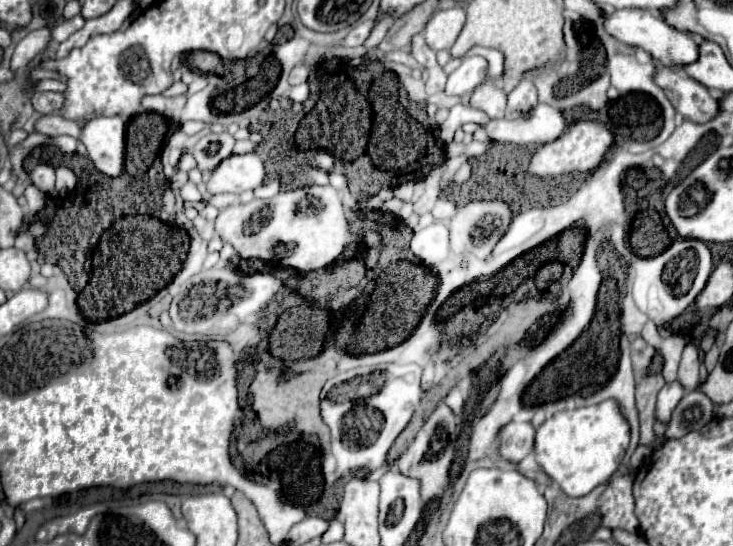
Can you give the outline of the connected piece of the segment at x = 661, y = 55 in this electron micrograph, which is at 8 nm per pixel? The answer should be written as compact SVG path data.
M615 10L615 12L609 12L605 18L605 28L617 40L621 40L629 46L647 50L653 58L657 58L663 66L669 66L669 68L683 68L683 66L697 62L697 58L699 58L699 44L693 40L693 36L689 32L683 32L683 30L669 26L665 20L653 16L649 10Z

